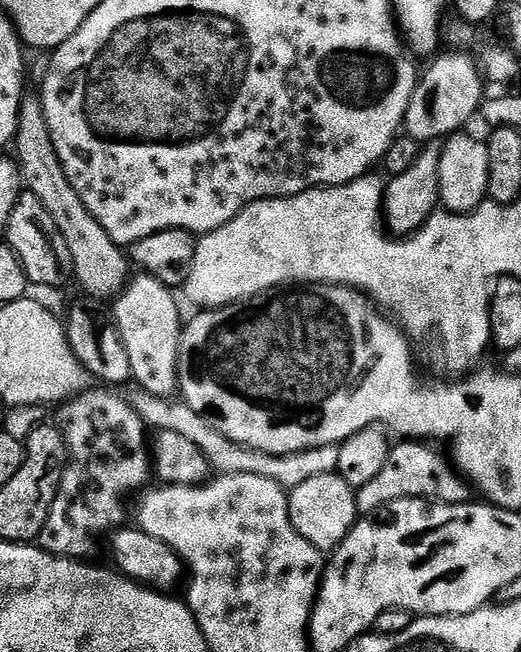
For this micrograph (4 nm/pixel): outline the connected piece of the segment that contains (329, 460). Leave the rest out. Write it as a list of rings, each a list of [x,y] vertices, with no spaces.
[[[137,391],[135,395],[136,397],[131,397],[130,403],[149,429],[182,434],[182,438],[194,442],[194,446],[202,450],[209,465],[217,473],[226,476],[258,474],[262,478],[270,478],[278,482],[285,490],[291,490],[302,485],[302,482],[306,482],[307,479],[336,472],[338,466],[338,451],[336,450],[313,450],[290,456],[271,456],[265,452],[255,452],[253,448],[243,448],[240,444],[235,444],[233,440],[223,436],[218,430],[214,430],[212,425],[202,418],[202,414],[190,410],[188,404],[183,402],[172,404],[176,402],[162,396],[152,396],[148,392]]]

